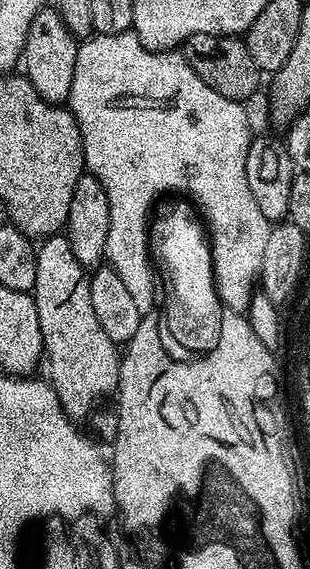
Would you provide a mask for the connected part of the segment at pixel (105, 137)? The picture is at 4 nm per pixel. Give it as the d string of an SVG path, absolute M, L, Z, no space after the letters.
M131 30L122 33L114 33L113 36L103 36L96 34L91 38L85 39L83 43L79 45L78 58L74 62L74 82L70 86L70 94L68 95L66 104L71 111L72 117L76 119L78 126L80 127L80 137L82 138L82 146L84 147L85 169L87 169L91 175L94 175L100 179L102 186L106 190L106 198L110 198L110 234L106 234L106 250L104 251L107 263L118 274L118 278L122 278L122 282L126 285L126 290L128 293L130 293L131 300L134 301L134 306L138 306L138 310L141 312L141 314L145 312L151 312L154 308L152 299L154 299L156 296L155 290L152 289L152 272L154 273L154 268L150 263L150 249L148 246L148 229L150 227L150 215L148 216L148 211L151 210L152 203L154 203L155 200L163 194L163 192L185 192L186 195L193 196L193 198L188 198L191 198L193 201L195 201L195 203L198 205L199 211L202 213L203 219L206 221L206 231L210 237L210 243L212 246L212 271L216 281L216 291L219 292L220 299L223 300L224 303L228 305L228 307L232 308L238 313L243 313L245 309L247 309L248 303L252 301L254 295L252 284L254 288L254 285L257 283L260 274L260 267L262 266L262 254L265 253L266 238L270 229L270 221L264 217L262 210L258 210L258 202L254 202L254 194L250 194L250 185L246 182L246 150L250 146L250 142L254 139L254 131L252 132L251 126L248 125L248 112L246 109L244 109L246 108L245 105L238 101L231 101L230 98L223 97L222 94L218 94L218 91L211 89L210 86L208 86L206 82L204 82L202 78L200 78L198 74L191 68L191 66L188 64L188 59L184 54L181 54L176 50L170 52L151 52L150 49L148 49L146 46L142 46L142 42L138 37L136 37L135 32Z

